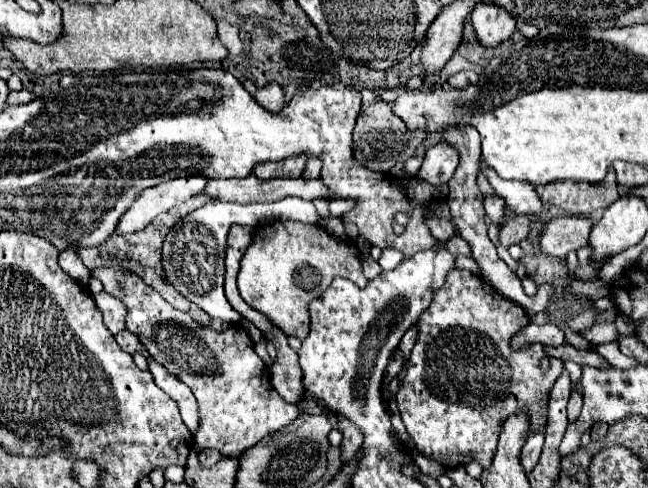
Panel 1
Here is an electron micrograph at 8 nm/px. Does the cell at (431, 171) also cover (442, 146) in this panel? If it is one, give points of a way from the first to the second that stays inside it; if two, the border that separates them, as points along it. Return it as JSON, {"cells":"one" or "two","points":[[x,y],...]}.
{"cells":"one","points":[[434,159]]}

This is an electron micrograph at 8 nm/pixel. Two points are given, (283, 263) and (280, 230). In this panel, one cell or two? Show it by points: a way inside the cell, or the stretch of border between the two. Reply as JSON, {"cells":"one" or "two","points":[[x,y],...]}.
{"cells":"one","points":[[279,248]]}

